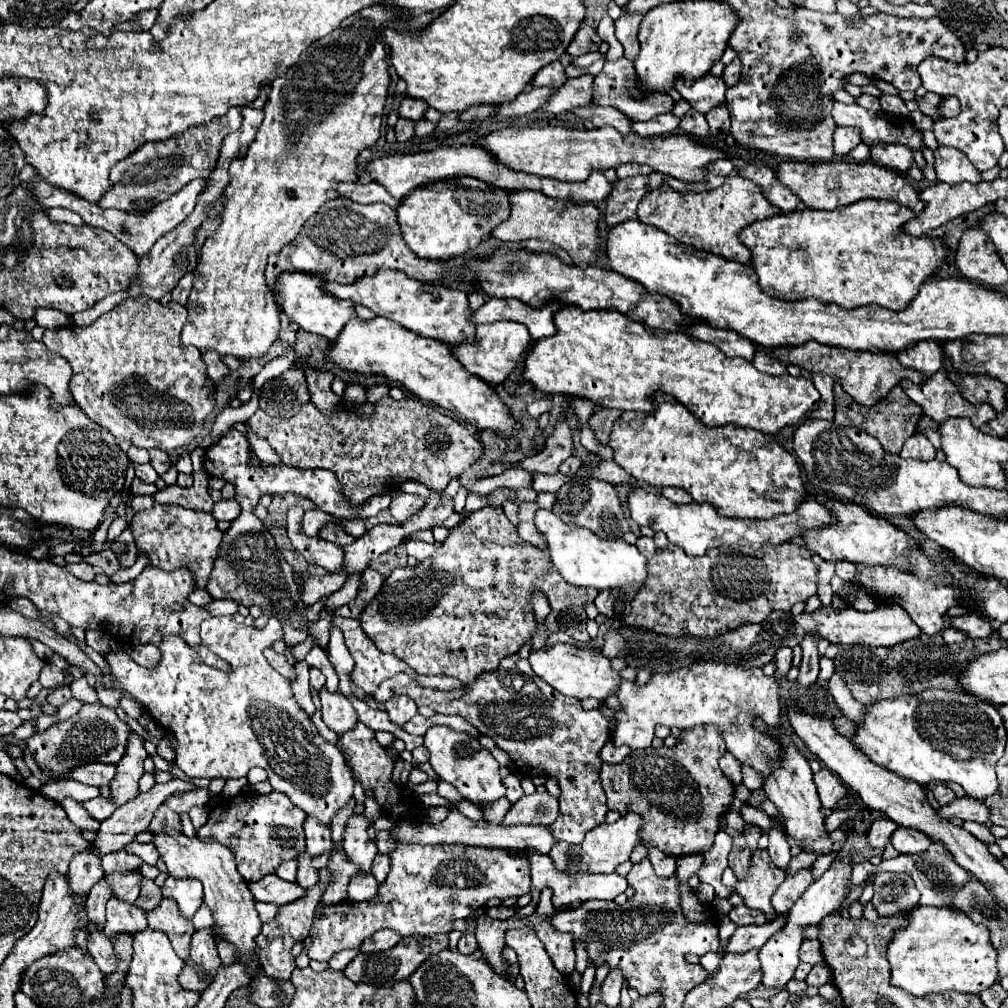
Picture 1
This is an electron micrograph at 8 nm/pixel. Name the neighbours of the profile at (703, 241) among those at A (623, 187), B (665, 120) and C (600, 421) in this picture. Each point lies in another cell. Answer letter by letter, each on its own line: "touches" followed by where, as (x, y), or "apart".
A: touches (639, 202)
B: apart
C: apart

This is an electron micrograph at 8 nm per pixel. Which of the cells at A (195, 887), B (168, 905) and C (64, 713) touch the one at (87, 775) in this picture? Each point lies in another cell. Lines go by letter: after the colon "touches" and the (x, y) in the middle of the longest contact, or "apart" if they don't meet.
A: apart
B: apart
C: apart

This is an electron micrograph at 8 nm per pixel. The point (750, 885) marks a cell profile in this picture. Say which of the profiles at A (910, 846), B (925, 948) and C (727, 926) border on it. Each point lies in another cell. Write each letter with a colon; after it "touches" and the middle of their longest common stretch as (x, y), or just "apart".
A: apart
B: apart
C: apart

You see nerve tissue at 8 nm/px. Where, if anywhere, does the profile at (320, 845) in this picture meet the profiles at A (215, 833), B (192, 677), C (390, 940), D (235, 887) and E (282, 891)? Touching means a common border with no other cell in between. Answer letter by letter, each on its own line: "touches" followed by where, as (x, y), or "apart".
A: touches (304, 833)
B: touches (319, 820)
C: apart
D: apart
E: apart

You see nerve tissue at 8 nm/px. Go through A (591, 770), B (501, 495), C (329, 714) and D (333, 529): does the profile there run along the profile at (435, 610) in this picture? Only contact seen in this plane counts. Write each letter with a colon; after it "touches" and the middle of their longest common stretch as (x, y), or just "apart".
A: touches (479, 675)
B: touches (494, 507)
C: apart
D: apart

